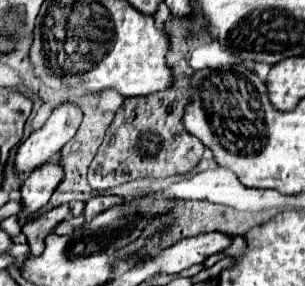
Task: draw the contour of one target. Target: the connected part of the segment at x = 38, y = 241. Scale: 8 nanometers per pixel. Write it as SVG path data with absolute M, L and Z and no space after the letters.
M63 204L63 206L57 206L53 208L51 212L47 214L41 214L33 220L29 220L25 226L23 226L23 234L29 238L29 246L31 246L31 254L37 256L43 252L45 248L45 238L51 230L57 228L59 222L63 222L65 218L71 216L71 208L69 204Z

